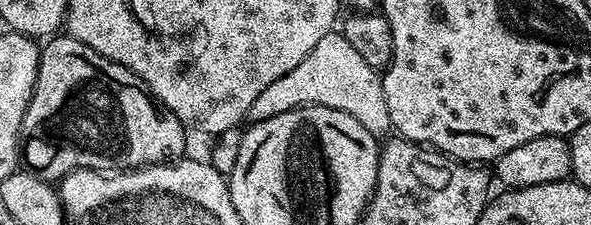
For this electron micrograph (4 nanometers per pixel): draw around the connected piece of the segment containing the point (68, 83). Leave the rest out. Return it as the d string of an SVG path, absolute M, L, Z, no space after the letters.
M59 34L57 37L51 38L47 43L50 44L47 47L43 46L41 48L38 57L38 72L36 73L34 92L28 101L28 109L24 113L24 121L20 125L20 133L18 134L20 159L28 168L31 175L37 175L39 179L47 181L61 181L69 171L77 171L79 169L83 171L105 171L107 173L131 171L137 167L147 167L153 163L165 163L177 160L185 152L182 150L186 147L187 128L183 127L181 121L150 94L150 88L146 86L144 80L136 77L128 69L124 69L124 65L113 63L108 57L96 53L96 49L92 49L88 45L76 41L68 34Z

